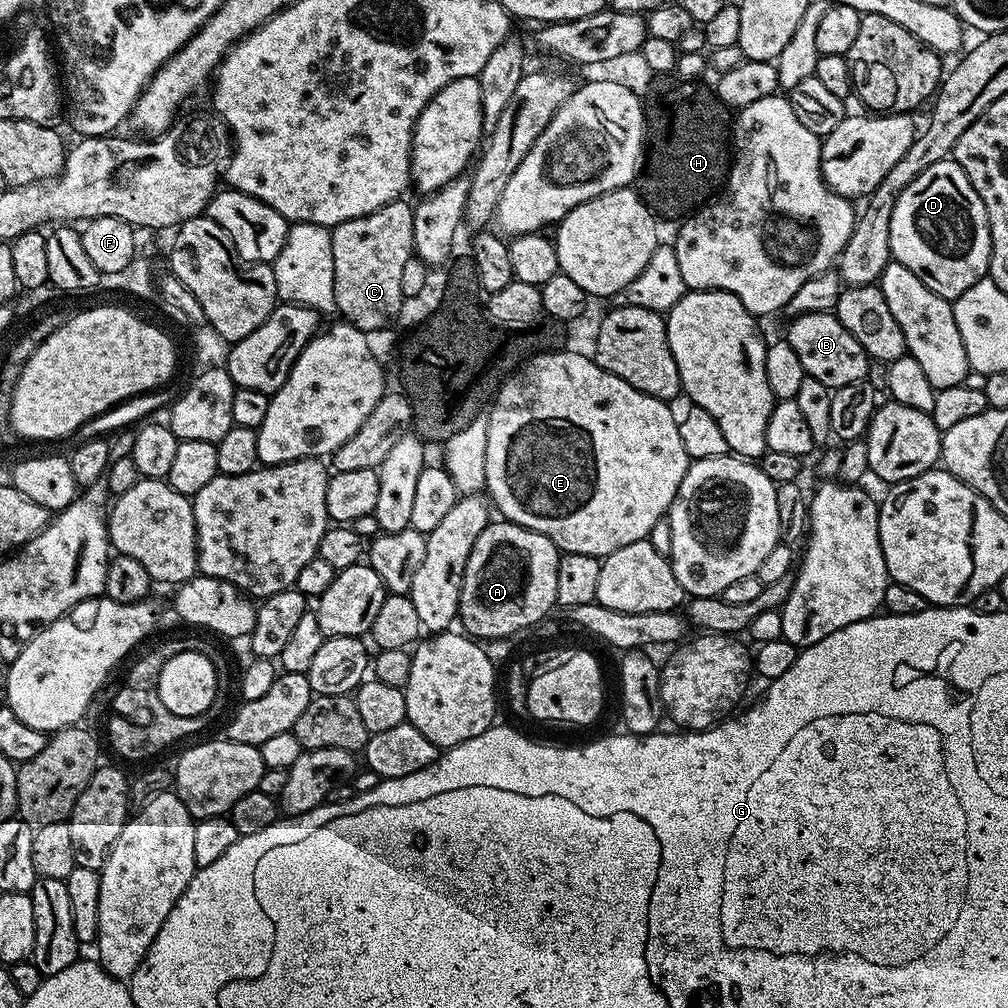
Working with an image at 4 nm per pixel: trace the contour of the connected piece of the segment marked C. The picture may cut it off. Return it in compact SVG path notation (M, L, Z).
M401 198L390 202L386 206L382 206L378 210L374 210L374 214L366 214L362 218L354 218L350 222L342 222L331 229L332 245L334 246L334 302L336 303L336 312L339 313L347 323L354 325L359 332L365 334L373 334L379 328L384 328L396 315L400 312L400 307L406 304L406 298L402 294L402 270L406 267L406 262L414 254L414 208L410 203L407 204L407 199Z

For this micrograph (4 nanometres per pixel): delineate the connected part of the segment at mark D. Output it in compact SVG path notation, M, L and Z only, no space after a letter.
M949 158L942 162L934 162L930 170L922 170L906 190L894 202L894 214L890 214L890 250L892 260L911 270L934 294L946 298L949 302L956 300L974 282L988 276L988 263L992 253L990 238L990 222L986 214L986 206L982 198L978 198L978 190L970 186L970 178L966 178L966 170Z

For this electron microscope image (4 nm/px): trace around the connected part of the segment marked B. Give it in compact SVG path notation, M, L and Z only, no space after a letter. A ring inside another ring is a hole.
M835 311L807 312L791 317L789 324L792 325L786 333L788 344L794 346L805 373L822 382L824 387L835 390L842 386L850 386L850 382L858 382L869 375L868 355L862 350L862 346L858 346L858 338L854 338L854 334L850 334L846 326L842 326Z

